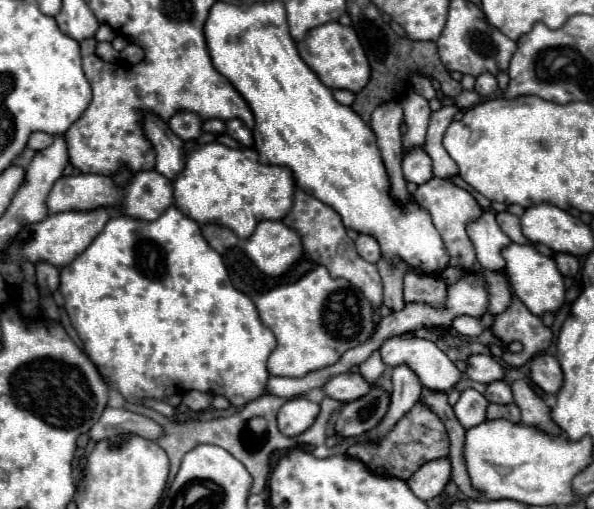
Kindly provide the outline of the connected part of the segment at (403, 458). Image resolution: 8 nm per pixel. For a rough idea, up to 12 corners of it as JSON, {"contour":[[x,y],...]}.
{"contour":[[421,401],[379,445],[351,445],[381,477],[407,481],[449,455],[441,419]]}

